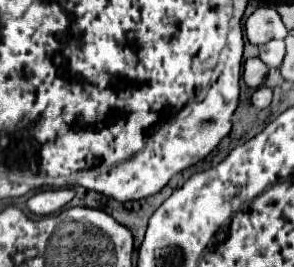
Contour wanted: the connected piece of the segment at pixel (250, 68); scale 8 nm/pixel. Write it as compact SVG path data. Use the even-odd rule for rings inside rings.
M248 58L244 62L244 74L242 74L242 78L244 78L246 86L250 86L250 88L262 86L266 74L268 74L268 66L260 58Z

